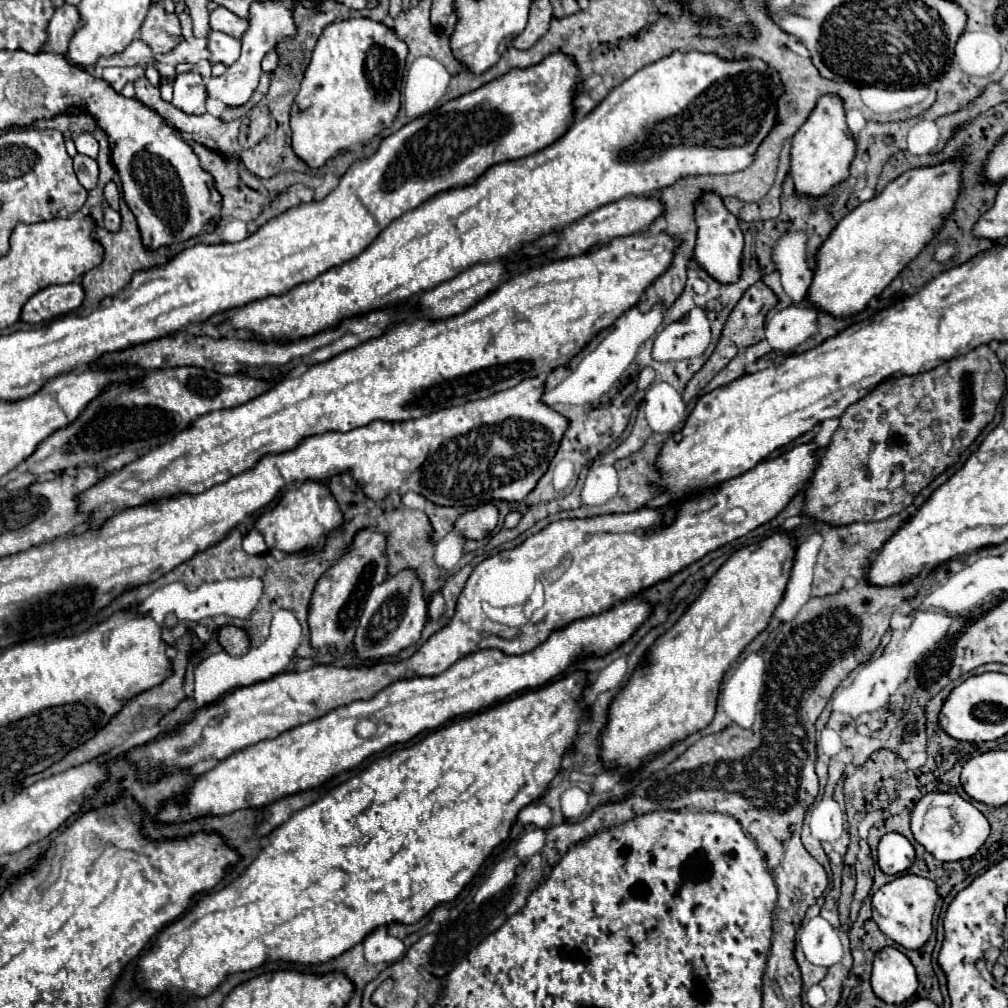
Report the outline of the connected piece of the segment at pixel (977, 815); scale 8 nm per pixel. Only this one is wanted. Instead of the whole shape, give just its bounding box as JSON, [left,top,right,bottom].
[911,793,989,861]

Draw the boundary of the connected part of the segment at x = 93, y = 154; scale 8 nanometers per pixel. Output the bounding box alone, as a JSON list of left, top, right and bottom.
[75,133,99,159]

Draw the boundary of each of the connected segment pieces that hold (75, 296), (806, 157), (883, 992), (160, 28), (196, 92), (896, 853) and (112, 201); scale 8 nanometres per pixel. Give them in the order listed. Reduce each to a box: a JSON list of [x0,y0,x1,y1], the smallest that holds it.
[[21,283,83,323],[789,95,855,195],[871,947,919,1003],[139,1,181,55],[173,71,207,115],[877,833,915,875],[104,182,120,210]]

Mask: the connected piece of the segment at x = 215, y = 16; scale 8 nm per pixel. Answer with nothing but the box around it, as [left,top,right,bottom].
[211,7,247,39]

